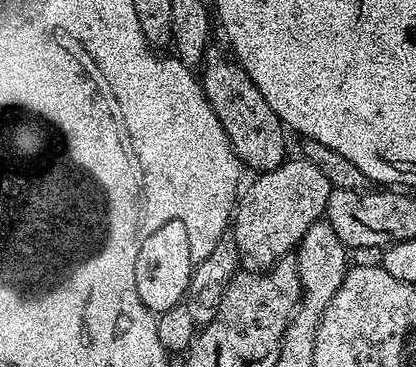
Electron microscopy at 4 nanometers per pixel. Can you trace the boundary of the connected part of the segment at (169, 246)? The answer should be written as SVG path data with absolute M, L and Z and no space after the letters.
M168 220L160 224L160 228L156 228L156 232L152 232L152 236L144 240L144 244L140 244L134 265L136 292L151 315L162 314L185 299L195 258L195 254L190 251L190 232L186 223L180 220Z

